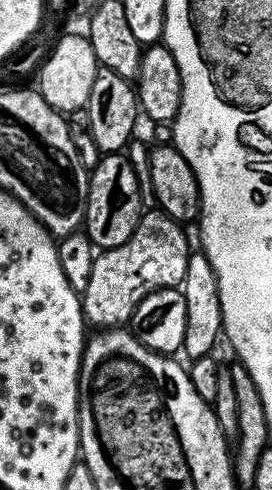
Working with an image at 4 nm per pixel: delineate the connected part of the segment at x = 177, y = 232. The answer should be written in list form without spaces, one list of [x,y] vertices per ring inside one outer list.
[[[159,208],[141,213],[134,232],[120,246],[100,250],[93,257],[89,280],[82,289],[87,325],[120,328],[131,323],[132,313],[155,290],[179,287],[189,277],[188,238],[179,221]]]

